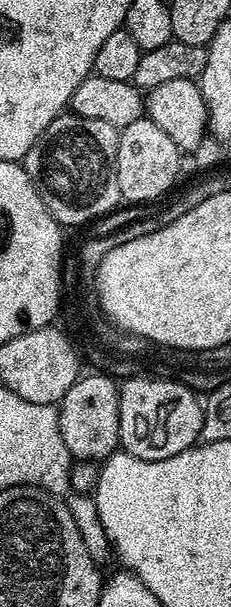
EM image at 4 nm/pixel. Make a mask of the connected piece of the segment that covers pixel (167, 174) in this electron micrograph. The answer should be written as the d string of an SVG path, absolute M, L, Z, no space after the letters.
M147 116L140 117L130 127L119 130L118 151L116 152L116 178L121 198L125 202L152 203L163 198L168 188L180 177L179 157L181 150L158 127L158 123L149 121Z

